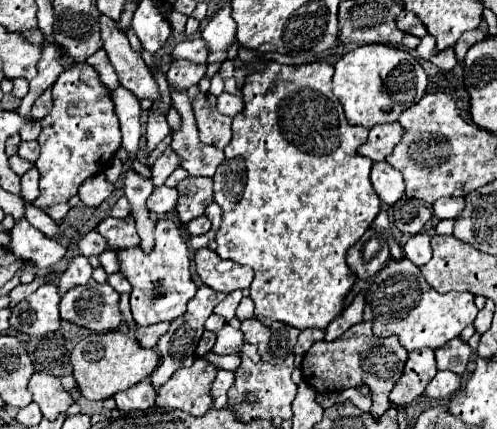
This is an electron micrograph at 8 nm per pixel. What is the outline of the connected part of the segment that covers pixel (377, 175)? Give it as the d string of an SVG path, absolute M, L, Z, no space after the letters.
M387 161L373 163L371 183L373 183L373 189L379 195L379 199L387 205L393 205L395 201L399 201L405 195L405 185L403 185L401 173L397 169L393 169Z

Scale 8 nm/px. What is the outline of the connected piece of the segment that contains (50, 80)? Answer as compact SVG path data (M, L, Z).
M45 41L45 45L43 45L43 55L41 55L41 59L39 59L39 63L37 63L37 71L39 71L37 77L31 79L31 81L27 81L27 79L15 79L15 81L13 81L13 91L11 91L11 93L13 93L15 97L23 99L21 105L17 107L17 113L19 113L19 115L29 115L29 111L31 111L31 107L33 107L37 95L41 95L43 89L51 87L51 85L57 81L57 77L59 77L61 71L65 69L65 67L61 65L63 59L67 59L65 53L63 53L63 49L57 47L57 45L53 45L53 43L47 43L47 41Z

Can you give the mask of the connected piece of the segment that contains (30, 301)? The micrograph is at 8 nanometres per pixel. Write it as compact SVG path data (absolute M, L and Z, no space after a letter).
M51 283L41 285L33 295L25 297L13 307L11 313L11 327L27 335L45 335L55 333L59 329L59 293L57 287Z

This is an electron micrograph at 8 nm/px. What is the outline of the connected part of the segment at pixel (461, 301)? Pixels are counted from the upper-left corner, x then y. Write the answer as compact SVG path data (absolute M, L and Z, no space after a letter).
M407 259L391 261L385 265L373 279L365 295L365 321L373 323L377 337L397 335L401 345L407 351L417 351L423 347L439 349L453 337L459 337L461 331L473 323L479 309L473 303L473 295L467 293L437 293L423 279L417 265Z

